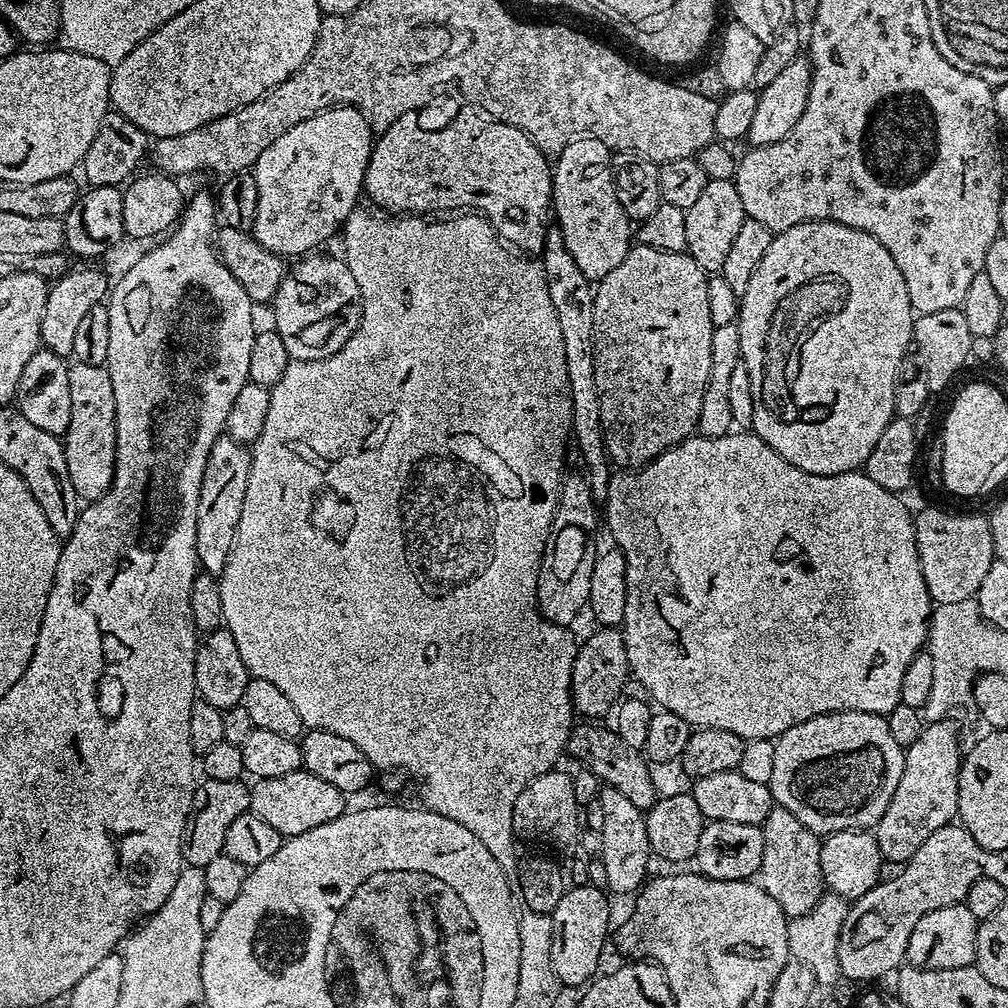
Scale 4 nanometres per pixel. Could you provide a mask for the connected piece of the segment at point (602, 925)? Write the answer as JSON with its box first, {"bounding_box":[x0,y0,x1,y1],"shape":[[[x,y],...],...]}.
{"bounding_box":[550,884,610,989],"shape":[[[591,884],[581,888],[572,886],[564,891],[561,901],[551,914],[550,962],[554,966],[557,981],[563,987],[565,984],[568,988],[579,989],[601,971],[600,955],[604,952],[604,939],[610,936],[607,898],[603,888],[593,888]]]}

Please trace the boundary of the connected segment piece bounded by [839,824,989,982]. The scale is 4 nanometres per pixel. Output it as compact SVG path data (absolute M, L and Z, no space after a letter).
M951 824L930 834L917 853L897 871L899 873L896 876L883 879L849 907L839 938L841 975L849 981L857 982L856 980L874 980L888 972L893 973L907 957L910 934L913 933L918 918L924 917L931 910L941 909L942 906L961 903L969 893L970 886L983 877L980 868L984 868L984 856L988 853L960 824Z

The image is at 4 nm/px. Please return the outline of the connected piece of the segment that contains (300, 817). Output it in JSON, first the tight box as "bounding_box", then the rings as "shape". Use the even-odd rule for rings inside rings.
{"bounding_box":[250,770,346,838],"shape":[[[303,770],[294,774],[282,774],[282,778],[266,778],[256,780],[251,785],[250,810],[262,822],[274,826],[281,838],[306,834],[306,830],[314,830],[314,826],[326,826],[326,822],[334,822],[345,810],[346,794],[338,790],[331,782],[318,778],[318,774],[310,774]]]}

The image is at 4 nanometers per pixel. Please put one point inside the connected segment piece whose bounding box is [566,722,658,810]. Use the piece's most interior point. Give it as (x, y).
(618, 765)

